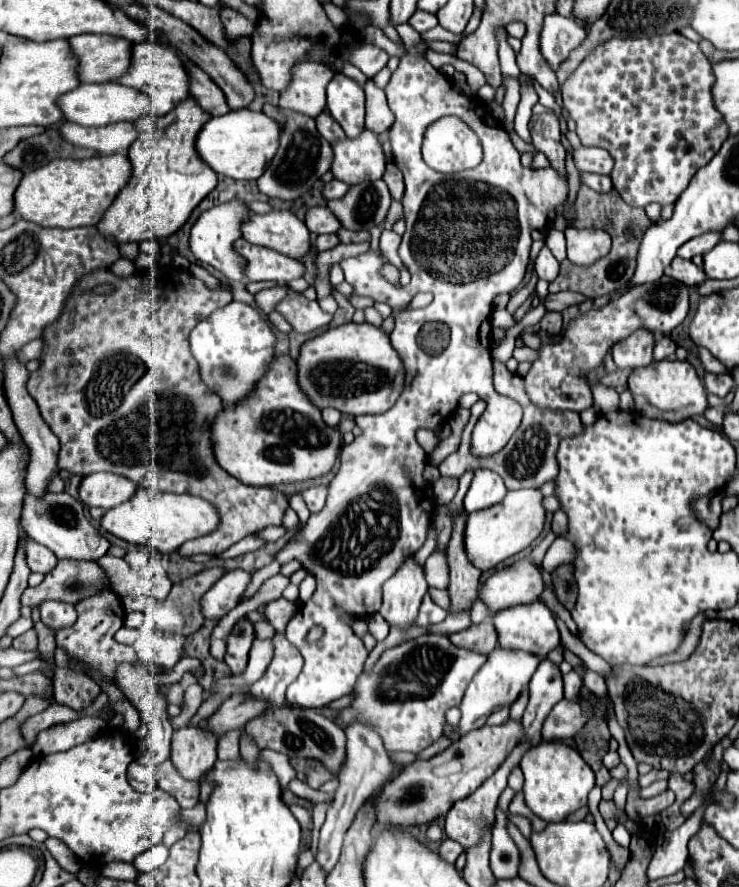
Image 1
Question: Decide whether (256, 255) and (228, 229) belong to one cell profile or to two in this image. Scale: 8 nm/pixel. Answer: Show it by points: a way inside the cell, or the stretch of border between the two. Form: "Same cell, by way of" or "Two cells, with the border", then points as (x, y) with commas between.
Two cells, with the border (242, 238), (240, 238), (238, 242), (235, 243), (235, 249), (247, 260), (245, 275), (247, 276), (248, 282)

